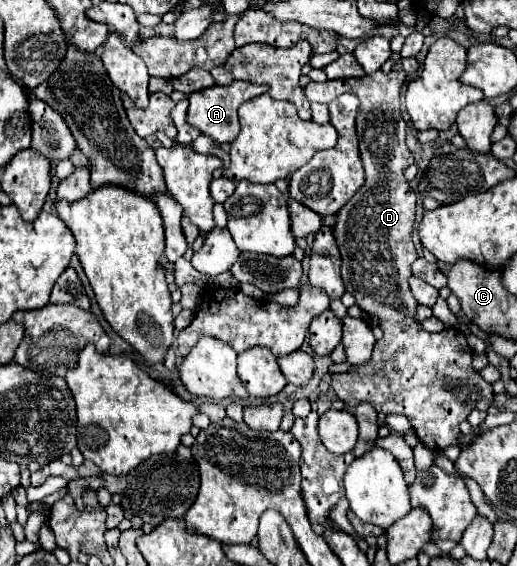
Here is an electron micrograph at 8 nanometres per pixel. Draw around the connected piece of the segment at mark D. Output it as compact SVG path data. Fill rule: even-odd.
M382 69L374 71L372 75L356 77L356 79L338 79L326 83L310 81L304 89L306 97L316 103L330 103L342 93L354 93L360 99L360 109L356 117L356 131L360 139L360 157L364 163L366 183L356 191L356 195L338 211L334 217L334 239L338 243L342 255L342 279L346 291L354 295L356 305L366 311L368 315L380 317L380 327L384 337L376 341L372 359L364 365L352 367L350 373L332 375L332 389L340 401L354 407L360 401L368 401L376 411L390 415L402 413L410 419L418 439L430 449L446 449L450 445L460 445L460 423L466 421L470 411L480 409L486 411L492 405L492 385L482 379L482 375L472 367L472 349L466 343L466 337L460 329L445 328L438 333L424 331L420 321L414 317L418 301L414 299L408 279L412 277L412 263L416 261L418 253L412 243L412 225L414 225L414 211L416 211L416 195L410 189L408 181L404 179L404 169L414 163L412 153L406 147L406 121L402 119L400 111L400 89L406 81L404 71L390 71L384 73Z

